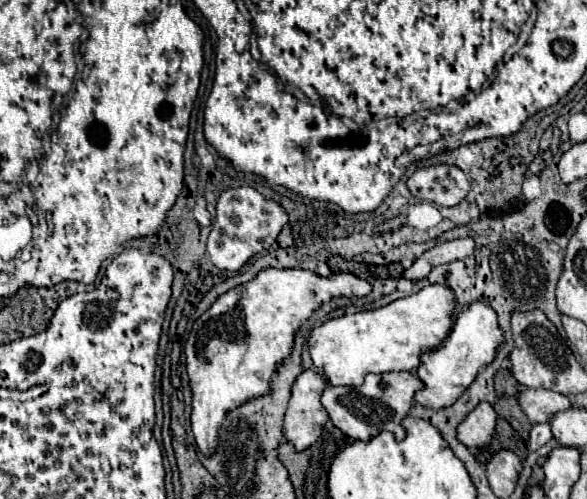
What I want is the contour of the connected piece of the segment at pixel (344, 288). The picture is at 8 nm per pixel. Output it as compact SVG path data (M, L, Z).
M263 269L253 281L231 291L219 295L193 323L185 343L185 365L193 391L191 429L205 457L217 451L219 429L229 411L271 393L271 375L291 355L295 333L313 311L333 297L367 297L371 285L351 273L321 277L305 269Z

